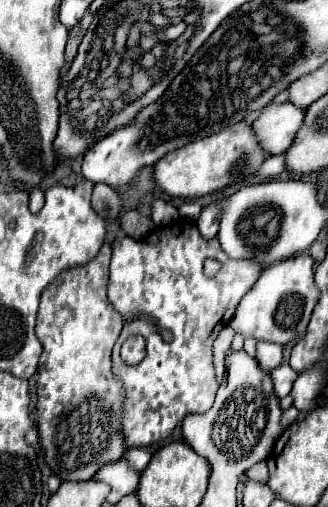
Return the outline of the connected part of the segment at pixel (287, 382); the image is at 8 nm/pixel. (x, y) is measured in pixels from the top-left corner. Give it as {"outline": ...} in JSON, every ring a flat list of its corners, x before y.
{"outline":[[283,362,279,368,271,370,269,374,271,374,271,378,273,378,273,390,275,390,275,394,277,394,279,398,287,396,287,394,291,392,291,388,293,388,293,382,295,382,295,378,297,378,297,372,295,372,287,362]]}

